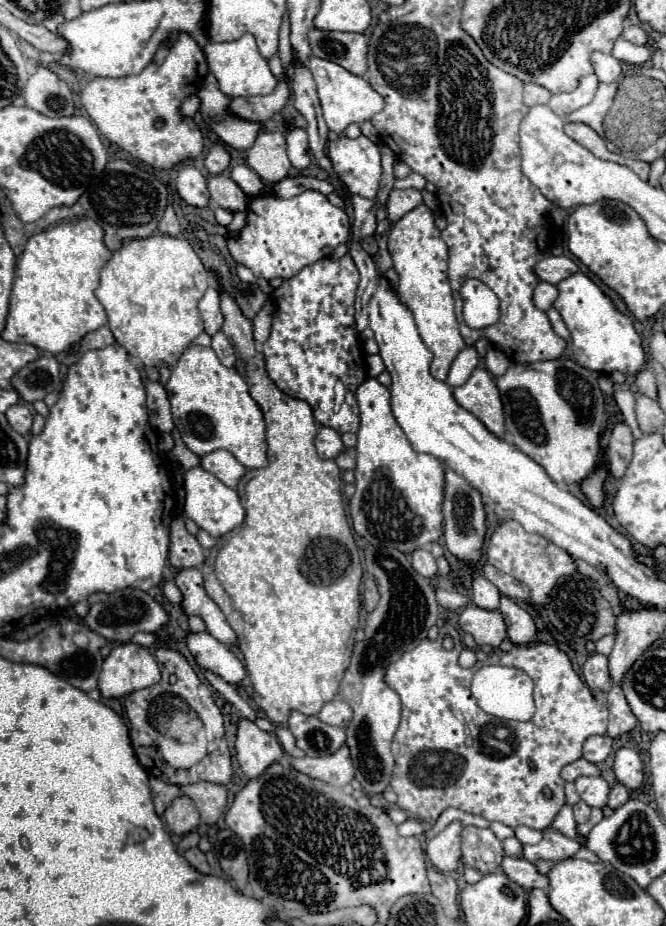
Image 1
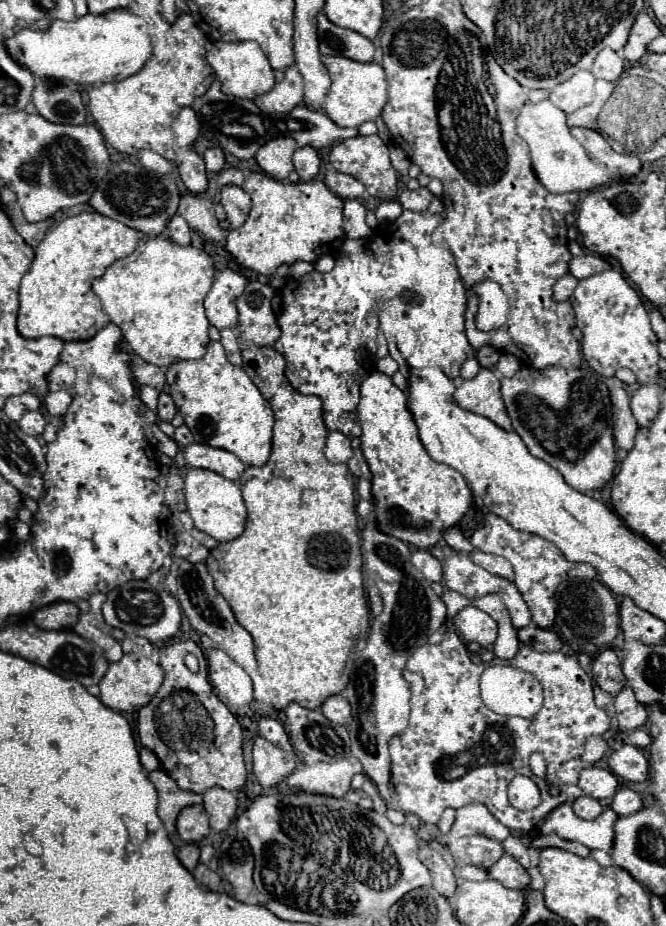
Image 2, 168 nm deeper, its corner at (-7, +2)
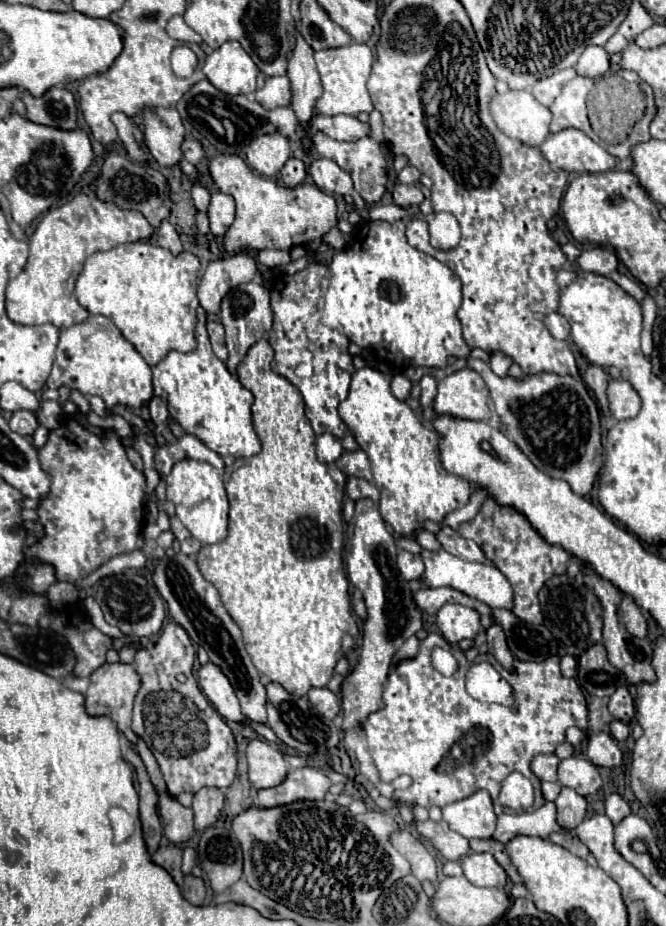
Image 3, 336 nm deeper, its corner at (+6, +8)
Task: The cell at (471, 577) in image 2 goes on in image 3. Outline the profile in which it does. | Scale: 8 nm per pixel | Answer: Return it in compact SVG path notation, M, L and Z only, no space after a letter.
M423 550L421 556L425 562L423 582L427 586L431 586L431 588L437 588L437 586L455 588L471 598L477 598L477 600L489 604L491 608L505 608L505 610L513 608L513 588L511 588L509 580L501 574L501 570L495 568L493 564L489 564L489 562L465 562L465 560L453 556L445 550L439 550L439 552Z

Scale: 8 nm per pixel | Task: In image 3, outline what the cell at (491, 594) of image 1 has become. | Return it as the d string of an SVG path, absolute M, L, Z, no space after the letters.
M491 624L491 628L487 630L487 646L489 652L509 670L513 670L513 654L509 652L507 640L505 640L505 632L499 624Z

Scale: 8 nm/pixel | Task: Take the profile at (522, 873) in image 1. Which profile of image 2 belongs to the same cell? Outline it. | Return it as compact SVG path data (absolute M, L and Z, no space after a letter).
M504 854L490 870L488 870L490 878L502 882L506 888L514 888L514 890L526 890L530 884L530 876L528 872L510 856Z

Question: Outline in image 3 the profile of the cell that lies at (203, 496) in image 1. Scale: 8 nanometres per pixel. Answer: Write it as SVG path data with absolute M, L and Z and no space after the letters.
M181 460L167 476L167 498L175 504L175 512L183 526L203 544L217 544L227 536L229 502L223 488L223 476L207 462Z

